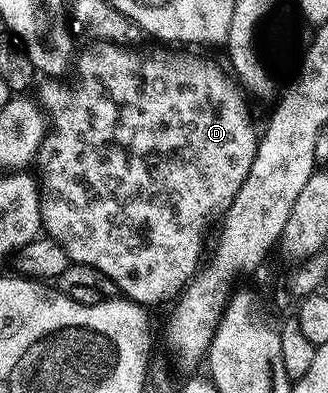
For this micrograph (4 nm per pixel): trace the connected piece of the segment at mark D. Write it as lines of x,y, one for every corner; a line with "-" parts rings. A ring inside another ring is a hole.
92,40
89,45
91,46
88,49
78,50
77,60
73,65
75,78
71,82
65,81
67,79
43,79
37,85
37,101
49,122
49,128
33,160
39,188
39,219
46,236
56,241
74,264
97,267
101,275
109,275
116,290
126,300
136,301
144,307
163,305
166,301
171,303
178,298
187,282
200,268
201,258
204,256
203,240
206,239
211,224
214,221
216,224
227,212
233,199
237,199
237,191
241,191
241,183
245,183
245,175
249,175
249,167
253,167
253,159
259,146
257,129
255,133
255,125
251,122
251,113
247,110
247,101
243,98
244,90
240,82
228,70
227,74
217,62
210,61
207,57
198,57
195,54
198,52
180,51
175,47
139,49
140,47
132,47
130,44
100,40

